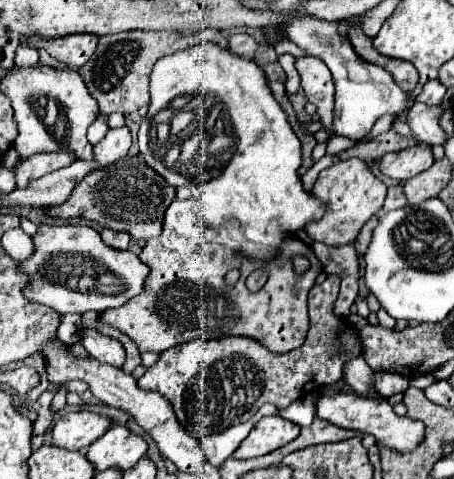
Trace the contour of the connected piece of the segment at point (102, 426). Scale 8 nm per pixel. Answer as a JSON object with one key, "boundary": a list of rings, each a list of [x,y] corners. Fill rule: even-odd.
{"boundary":[[[78,410],[64,414],[52,428],[54,444],[68,450],[86,450],[94,440],[108,432],[112,420],[104,414]]]}

